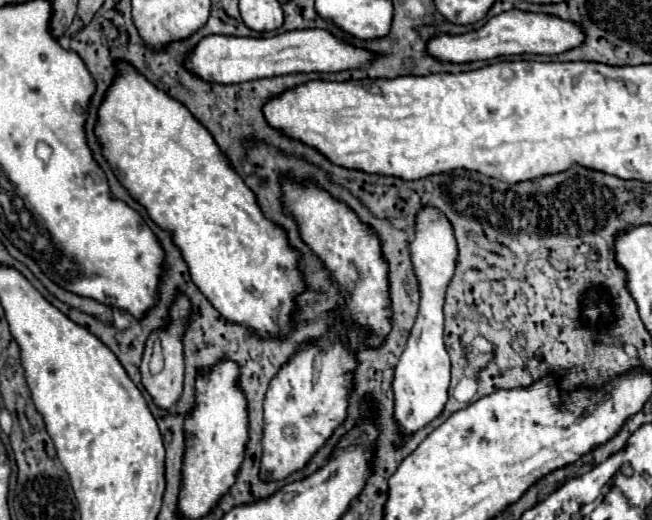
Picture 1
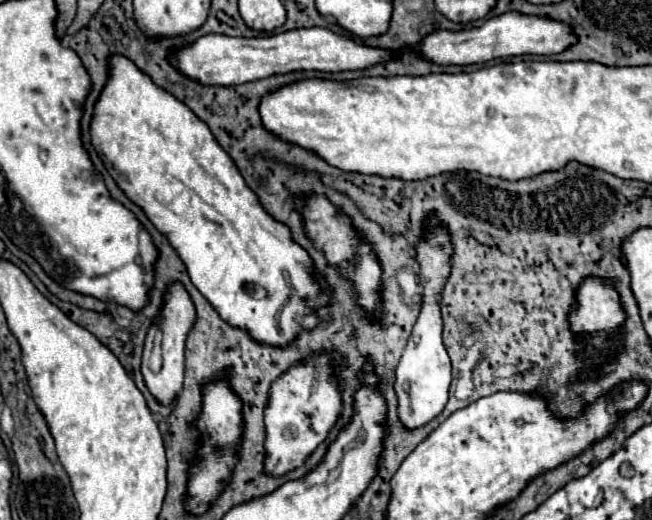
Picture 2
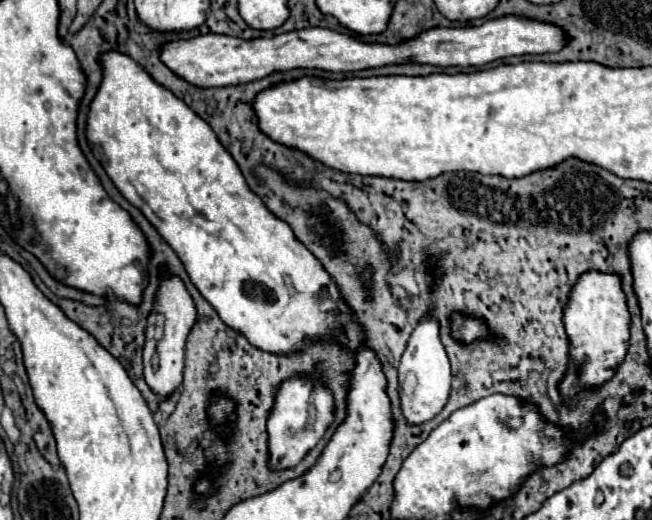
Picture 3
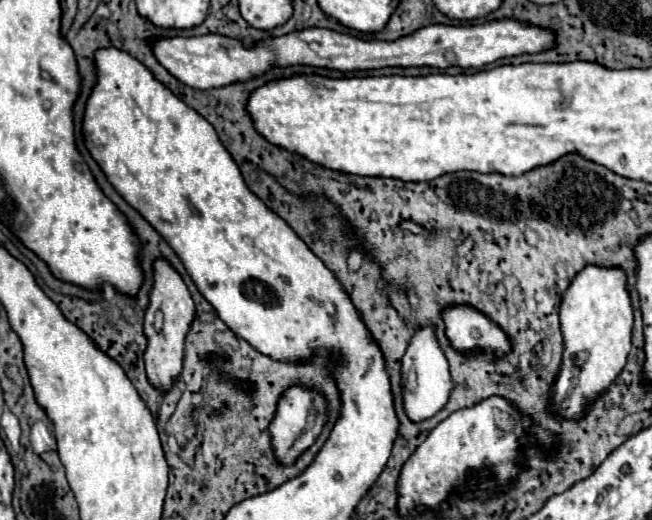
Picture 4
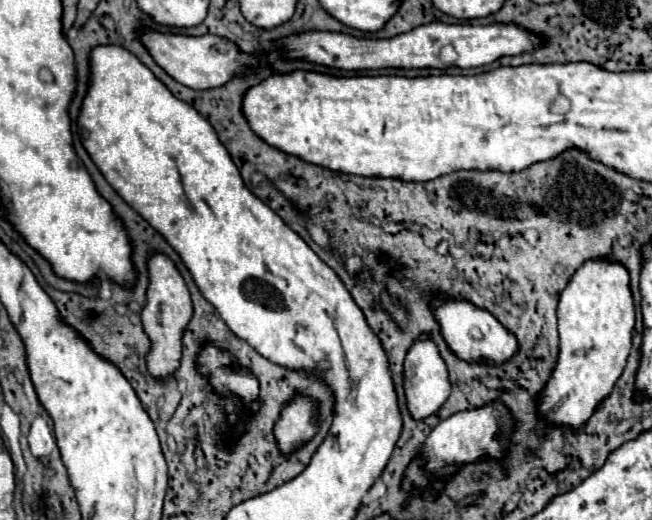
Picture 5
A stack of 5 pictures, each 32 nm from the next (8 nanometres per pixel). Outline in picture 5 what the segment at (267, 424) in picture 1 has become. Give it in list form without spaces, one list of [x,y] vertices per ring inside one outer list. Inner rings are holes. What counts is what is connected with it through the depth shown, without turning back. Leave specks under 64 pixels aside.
[[[296,398],[284,408],[276,422],[276,440],[284,454],[294,452],[300,444],[310,440],[318,430],[314,406],[308,398]]]

